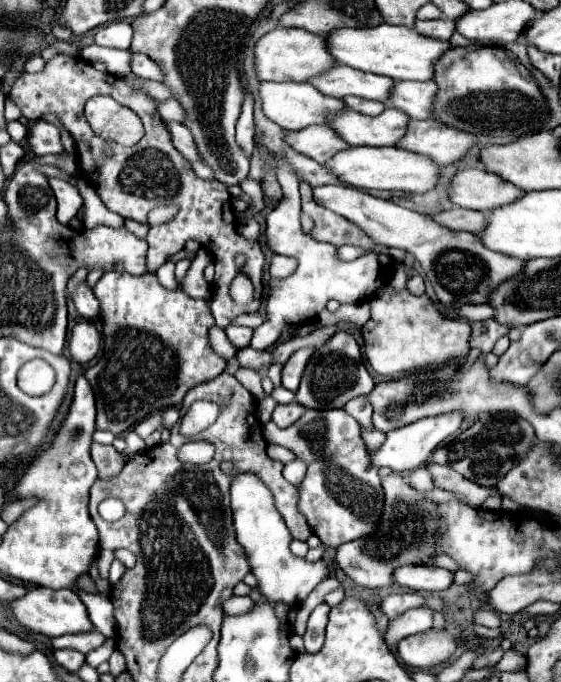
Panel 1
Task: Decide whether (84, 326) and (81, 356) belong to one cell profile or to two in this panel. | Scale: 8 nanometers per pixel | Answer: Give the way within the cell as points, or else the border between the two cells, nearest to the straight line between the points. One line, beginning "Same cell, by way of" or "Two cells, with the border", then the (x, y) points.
Same cell, by way of (79, 341)

